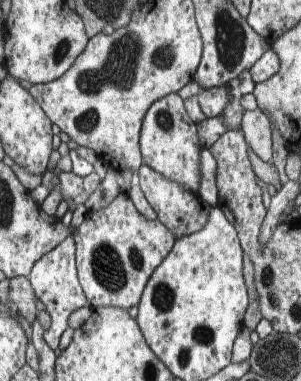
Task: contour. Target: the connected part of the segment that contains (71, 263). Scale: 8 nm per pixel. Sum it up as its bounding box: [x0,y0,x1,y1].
[29,237,86,353]

